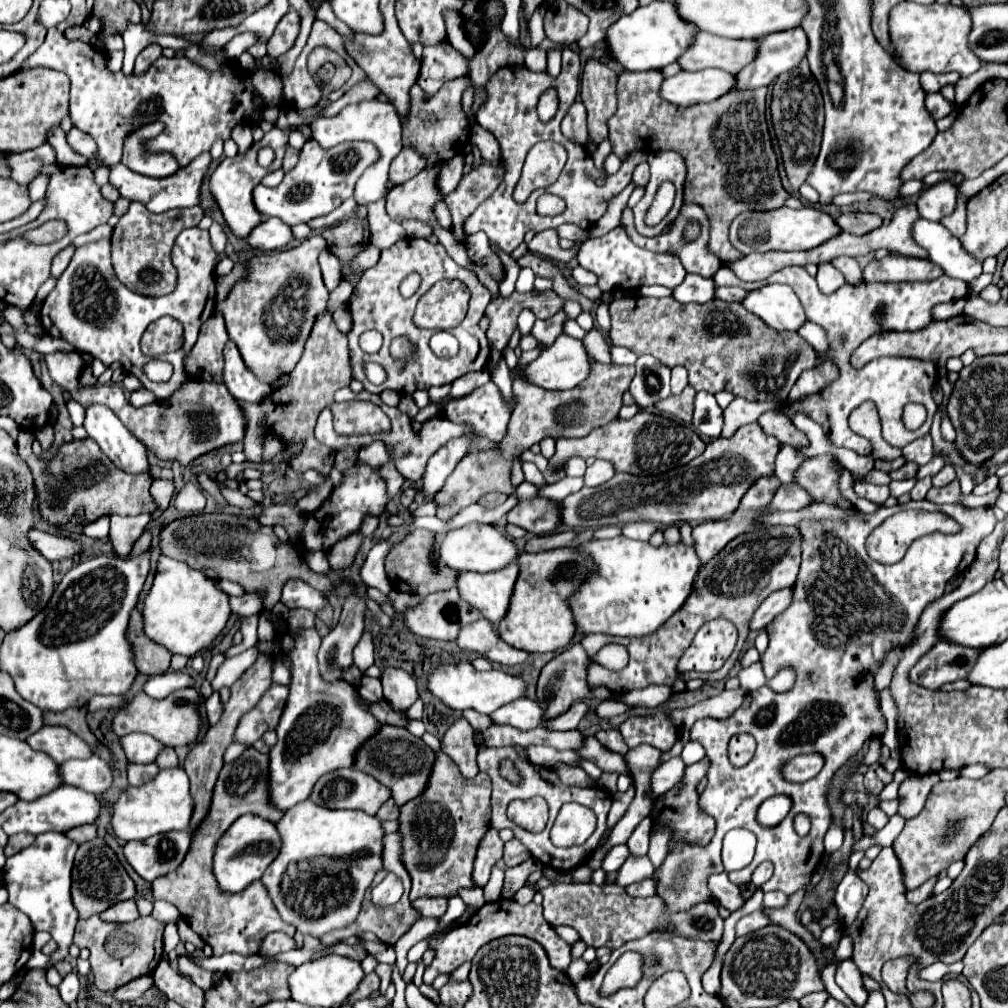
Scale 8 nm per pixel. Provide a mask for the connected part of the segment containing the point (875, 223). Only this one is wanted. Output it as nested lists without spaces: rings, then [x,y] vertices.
[[[842,213],[836,219],[838,227],[852,235],[866,235],[882,225],[882,219],[872,213]]]

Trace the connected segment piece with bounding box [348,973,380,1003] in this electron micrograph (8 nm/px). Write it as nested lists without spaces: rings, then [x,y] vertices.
[[[376,973],[366,975],[366,977],[360,981],[358,991],[348,999],[348,1003],[356,1003],[358,999],[364,999],[364,997],[372,995],[374,991],[378,991],[378,987],[380,987],[380,979],[378,979],[378,975],[376,975]]]

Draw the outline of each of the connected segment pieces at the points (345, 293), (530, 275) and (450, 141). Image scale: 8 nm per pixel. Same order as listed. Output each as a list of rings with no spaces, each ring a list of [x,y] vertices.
[[[341,281],[338,287],[330,293],[327,309],[330,312],[336,311],[348,305],[348,299],[352,294],[353,287],[347,281]]]
[[[522,267],[518,281],[516,281],[516,291],[518,293],[530,293],[534,289],[534,271],[530,267]]]
[[[468,77],[446,81],[434,95],[426,95],[420,85],[414,85],[410,89],[410,109],[404,119],[402,145],[420,151],[420,155],[424,155],[428,163],[442,163],[462,153],[462,147],[466,147],[470,135],[470,123],[462,111],[462,93],[468,87],[472,87],[472,81]]]

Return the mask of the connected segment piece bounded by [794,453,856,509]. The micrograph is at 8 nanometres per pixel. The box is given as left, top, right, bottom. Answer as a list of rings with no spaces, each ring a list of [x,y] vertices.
[[[832,453],[816,455],[806,459],[794,473],[796,483],[810,495],[812,503],[826,503],[840,509],[856,509],[850,499],[846,499],[840,489],[840,473],[844,465]]]

